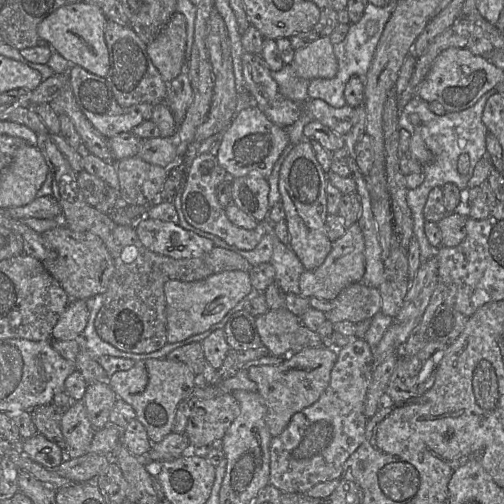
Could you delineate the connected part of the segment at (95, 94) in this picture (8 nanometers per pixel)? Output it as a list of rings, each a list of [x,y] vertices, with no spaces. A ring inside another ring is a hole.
[[[72,65],[68,71],[68,78],[76,103],[91,124],[105,137],[111,138],[122,132],[131,132],[142,122],[151,119],[153,105],[149,103],[136,104],[130,107],[120,106],[106,81],[106,77],[99,77],[82,68]]]

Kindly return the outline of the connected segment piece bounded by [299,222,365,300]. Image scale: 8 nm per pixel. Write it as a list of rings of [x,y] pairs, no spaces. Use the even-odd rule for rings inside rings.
[[[354,223],[348,226],[343,236],[332,242],[324,262],[314,270],[304,270],[299,277],[300,294],[303,297],[317,297],[333,300],[347,286],[360,282],[365,273],[365,243],[363,233]]]

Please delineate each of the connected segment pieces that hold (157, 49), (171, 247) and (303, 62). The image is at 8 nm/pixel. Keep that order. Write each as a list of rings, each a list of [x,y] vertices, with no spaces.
[[[176,12],[158,36],[146,45],[147,55],[166,83],[170,83],[183,70],[186,45],[186,19],[179,12]]]
[[[143,217],[135,223],[140,242],[152,252],[174,259],[190,259],[209,252],[214,243],[168,221]]]
[[[329,37],[319,38],[295,50],[289,65],[298,77],[307,81],[316,78],[331,79],[338,71],[338,62],[333,48],[334,45]]]

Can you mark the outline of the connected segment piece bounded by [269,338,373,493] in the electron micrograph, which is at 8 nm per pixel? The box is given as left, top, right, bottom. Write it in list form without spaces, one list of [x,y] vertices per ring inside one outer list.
[[[363,338],[337,349],[337,360],[331,370],[329,384],[319,399],[295,413],[282,433],[271,440],[270,485],[283,493],[306,493],[319,483],[340,479],[344,463],[365,439],[365,427],[369,419],[365,415],[365,400],[372,372],[373,353]]]

